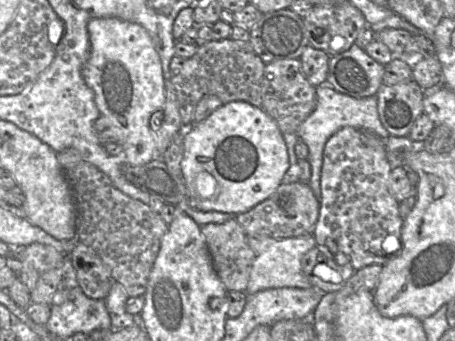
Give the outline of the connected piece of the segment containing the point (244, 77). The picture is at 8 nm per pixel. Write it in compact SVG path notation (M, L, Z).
M230 38L206 42L187 59L174 56L170 62L169 82L173 86L185 128L193 125L196 106L206 95L218 97L223 104L244 101L261 107L261 81L264 68L265 63L254 52L249 41L235 41Z

